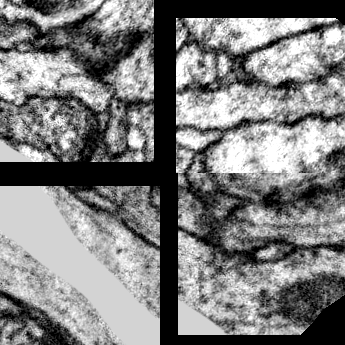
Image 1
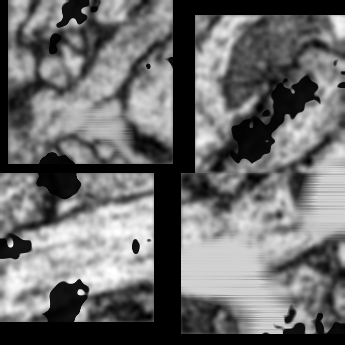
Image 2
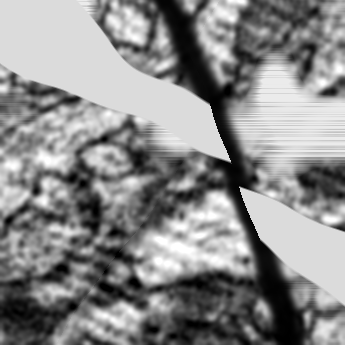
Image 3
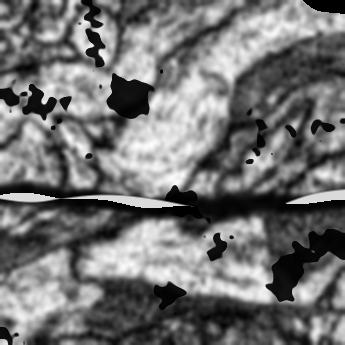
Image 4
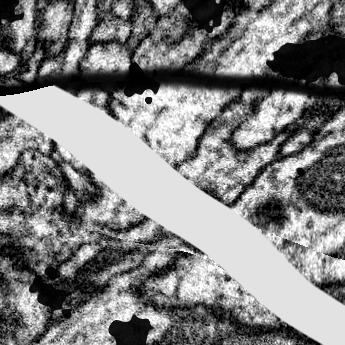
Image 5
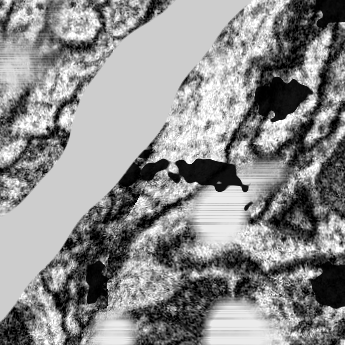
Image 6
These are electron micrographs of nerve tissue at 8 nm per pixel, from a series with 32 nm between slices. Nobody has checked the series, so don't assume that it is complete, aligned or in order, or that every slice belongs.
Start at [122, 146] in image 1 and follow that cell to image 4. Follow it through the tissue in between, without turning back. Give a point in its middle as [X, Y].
[76, 139]

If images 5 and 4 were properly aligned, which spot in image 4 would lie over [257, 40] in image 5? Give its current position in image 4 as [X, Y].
[250, 38]

